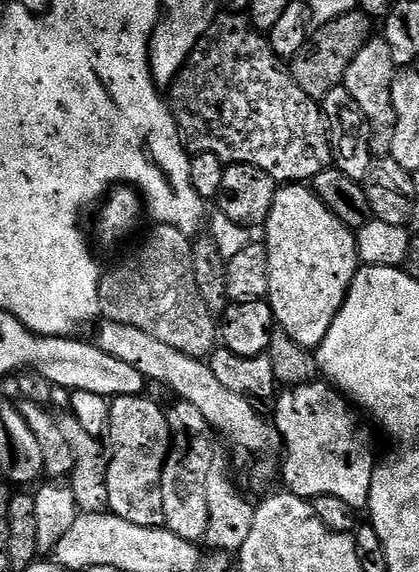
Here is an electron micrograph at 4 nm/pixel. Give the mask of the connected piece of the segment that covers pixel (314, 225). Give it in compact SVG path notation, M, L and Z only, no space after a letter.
M306 183L284 184L276 191L266 232L265 299L271 305L278 331L305 349L318 349L361 267L355 232L341 223L317 198L314 187Z

